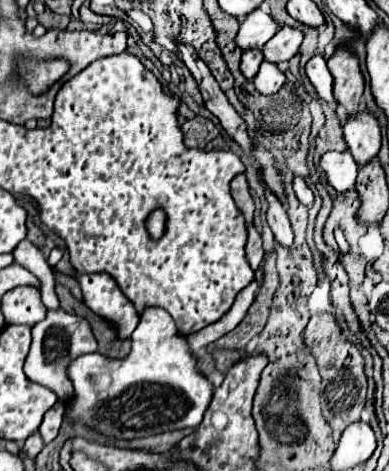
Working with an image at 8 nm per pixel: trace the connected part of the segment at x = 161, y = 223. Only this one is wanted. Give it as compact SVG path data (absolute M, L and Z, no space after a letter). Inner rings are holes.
M161 207L153 209L147 217L147 233L153 237L153 239L161 239L163 233L165 233L165 211Z

